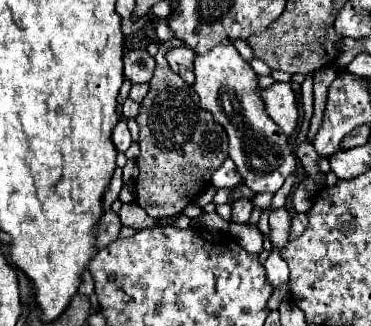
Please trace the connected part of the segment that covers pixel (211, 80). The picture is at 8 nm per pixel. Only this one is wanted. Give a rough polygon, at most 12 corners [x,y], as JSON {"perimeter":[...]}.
{"perimeter":[[231,43],[195,55],[193,89],[229,135],[255,193],[295,171],[263,109],[255,71]]}

